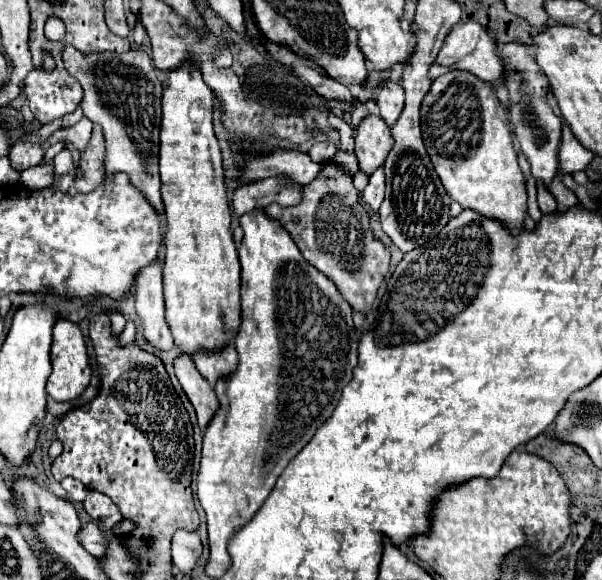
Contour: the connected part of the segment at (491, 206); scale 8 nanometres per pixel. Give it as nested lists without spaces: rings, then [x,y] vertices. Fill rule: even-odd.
[[[463,70],[435,78],[421,104],[421,132],[435,172],[455,202],[483,216],[503,220],[511,232],[523,228],[527,214],[525,178],[517,166],[505,108],[491,84],[483,84]]]

